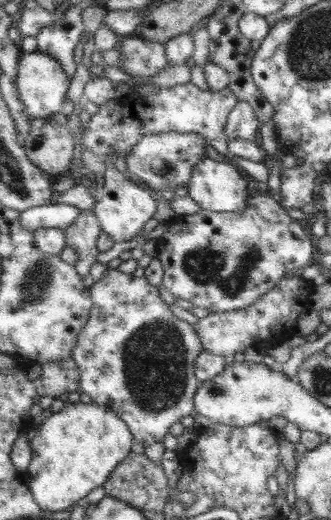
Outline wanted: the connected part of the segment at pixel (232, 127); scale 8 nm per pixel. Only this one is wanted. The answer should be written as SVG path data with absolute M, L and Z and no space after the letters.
M237 100L228 113L223 133L227 142L241 139L255 143L256 137L259 137L259 127L260 123L251 106L246 101Z

